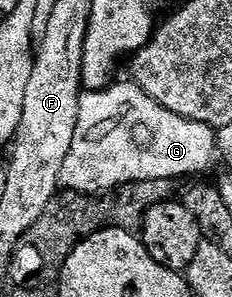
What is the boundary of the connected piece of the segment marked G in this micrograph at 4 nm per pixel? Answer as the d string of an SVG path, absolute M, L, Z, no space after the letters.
M133 82L118 83L83 91L78 97L78 121L72 134L72 146L68 150L68 158L64 158L60 166L60 184L63 189L97 194L148 178L177 181L178 176L194 176L204 171L213 162L214 156L216 160L215 129L188 118L180 118L180 114L172 114L172 110L148 98L148 94L144 94L144 90L140 90Z

